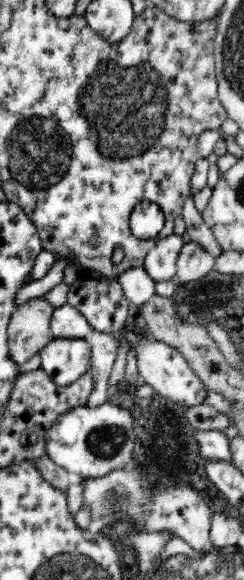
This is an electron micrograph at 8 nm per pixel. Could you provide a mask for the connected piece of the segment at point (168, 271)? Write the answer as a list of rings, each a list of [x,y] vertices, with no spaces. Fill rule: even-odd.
[[[171,233],[149,250],[143,268],[155,282],[171,280],[176,276],[176,262],[186,243],[181,235]]]

